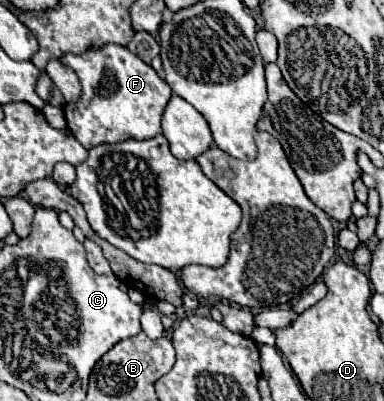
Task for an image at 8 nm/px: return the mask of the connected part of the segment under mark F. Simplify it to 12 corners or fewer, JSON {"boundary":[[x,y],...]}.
{"boundary":[[106,44],[66,54],[64,106],[84,148],[148,140],[172,96],[152,66]]}

